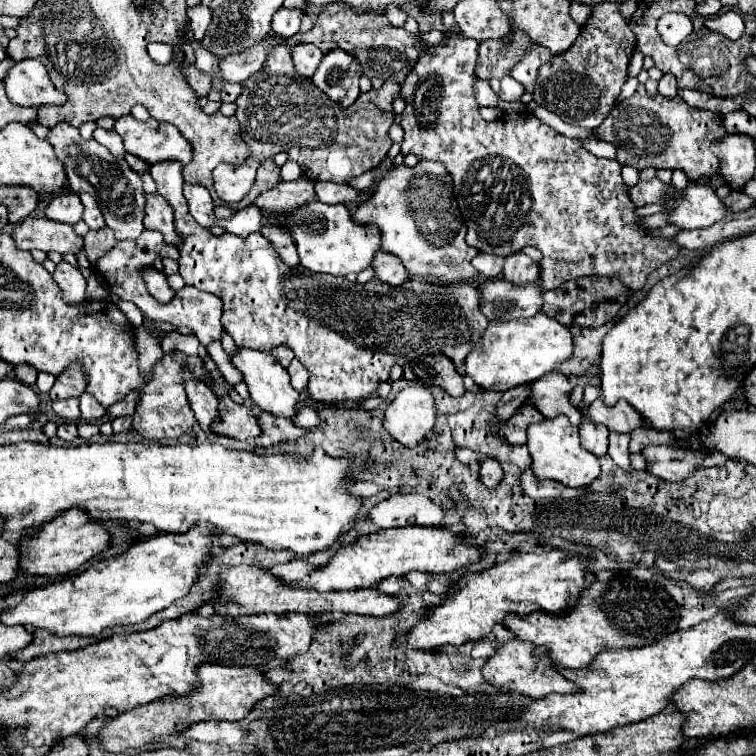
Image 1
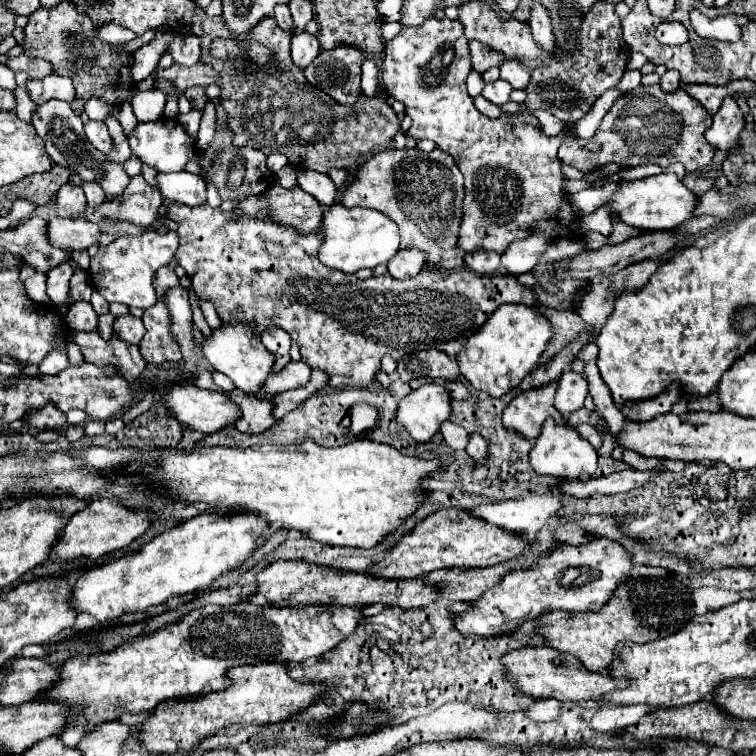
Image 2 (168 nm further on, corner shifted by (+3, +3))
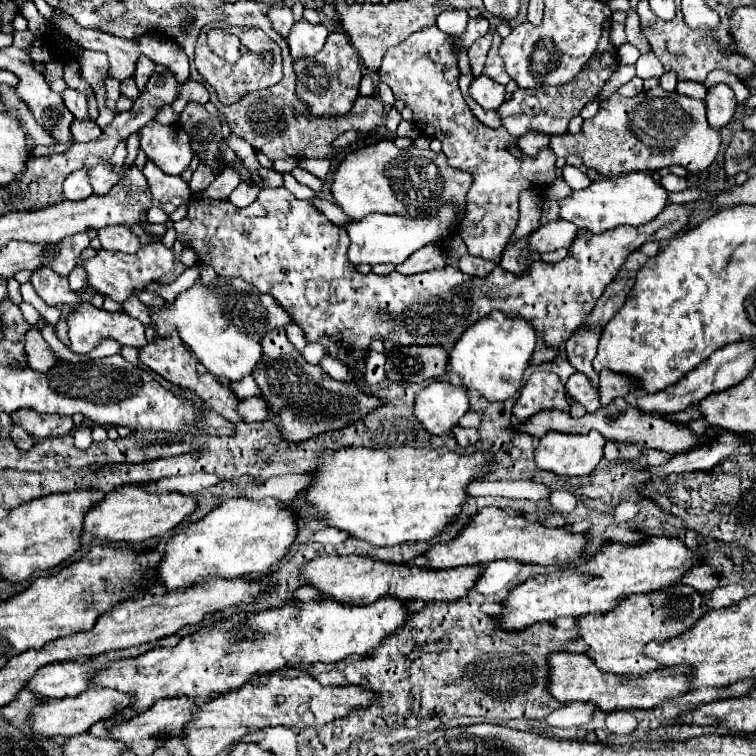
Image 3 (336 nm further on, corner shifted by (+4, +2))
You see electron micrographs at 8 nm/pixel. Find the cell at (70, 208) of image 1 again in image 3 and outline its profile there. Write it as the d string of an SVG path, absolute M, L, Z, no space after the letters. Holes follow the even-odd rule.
M86 168L74 170L64 180L64 196L68 200L84 200L84 198L88 198L92 194L94 194L94 190L90 186L90 178L88 178L88 170Z

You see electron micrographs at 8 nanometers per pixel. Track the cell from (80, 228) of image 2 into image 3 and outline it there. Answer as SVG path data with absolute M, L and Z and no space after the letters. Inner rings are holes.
M106 226L98 230L98 238L102 242L104 250L120 250L128 254L136 254L140 250L142 242L134 232L130 232L128 226Z

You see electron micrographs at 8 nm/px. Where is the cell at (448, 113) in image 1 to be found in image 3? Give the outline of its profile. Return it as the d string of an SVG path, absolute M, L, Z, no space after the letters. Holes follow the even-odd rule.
M484 16L470 18L466 30L460 35L444 34L436 26L428 26L388 50L378 76L392 88L396 98L404 100L406 106L412 108L414 124L420 126L418 130L430 138L442 140L448 164L474 176L472 190L466 198L468 212L458 232L468 246L468 254L500 264L500 254L518 222L518 194L524 188L538 190L552 184L552 178L556 178L556 154L550 148L544 148L536 158L524 156L522 160L516 160L506 150L506 142L516 142L516 138L504 128L492 130L480 124L460 94L456 52L470 47L489 28L490 24Z

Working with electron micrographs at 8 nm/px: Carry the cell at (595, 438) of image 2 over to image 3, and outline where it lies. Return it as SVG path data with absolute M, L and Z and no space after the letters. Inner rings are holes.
M534 372L520 390L520 398L514 404L514 418L526 422L536 412L548 408L568 412L564 384L554 372Z

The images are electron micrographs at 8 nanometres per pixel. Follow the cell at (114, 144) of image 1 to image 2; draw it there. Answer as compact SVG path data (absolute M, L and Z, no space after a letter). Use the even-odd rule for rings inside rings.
M89 121L85 125L85 135L89 137L89 141L101 151L101 153L109 153L113 149L113 139L107 131L107 125L103 121Z

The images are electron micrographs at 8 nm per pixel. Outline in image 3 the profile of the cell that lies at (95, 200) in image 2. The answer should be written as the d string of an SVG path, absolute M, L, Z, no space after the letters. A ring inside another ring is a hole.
M120 142L116 146L112 158L108 158L108 160L104 160L104 162L100 162L88 170L94 194L100 194L100 196L108 194L110 188L116 182L120 182L124 164L126 164L126 142Z

